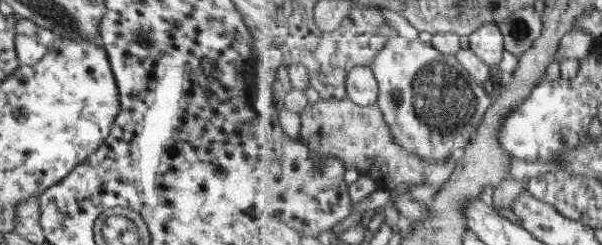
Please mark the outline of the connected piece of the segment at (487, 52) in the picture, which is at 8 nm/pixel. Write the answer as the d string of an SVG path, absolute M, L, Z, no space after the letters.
M487 24L469 35L470 48L487 64L496 65L502 61L505 37L498 24Z

